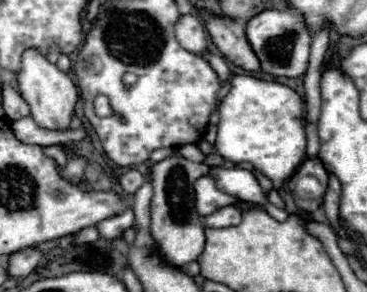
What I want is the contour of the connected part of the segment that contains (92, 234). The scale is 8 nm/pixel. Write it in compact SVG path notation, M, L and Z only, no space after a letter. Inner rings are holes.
M87 227L87 229L83 229L83 231L77 233L75 243L77 243L77 245L83 245L83 243L93 243L93 241L97 241L97 239L99 239L97 227Z

